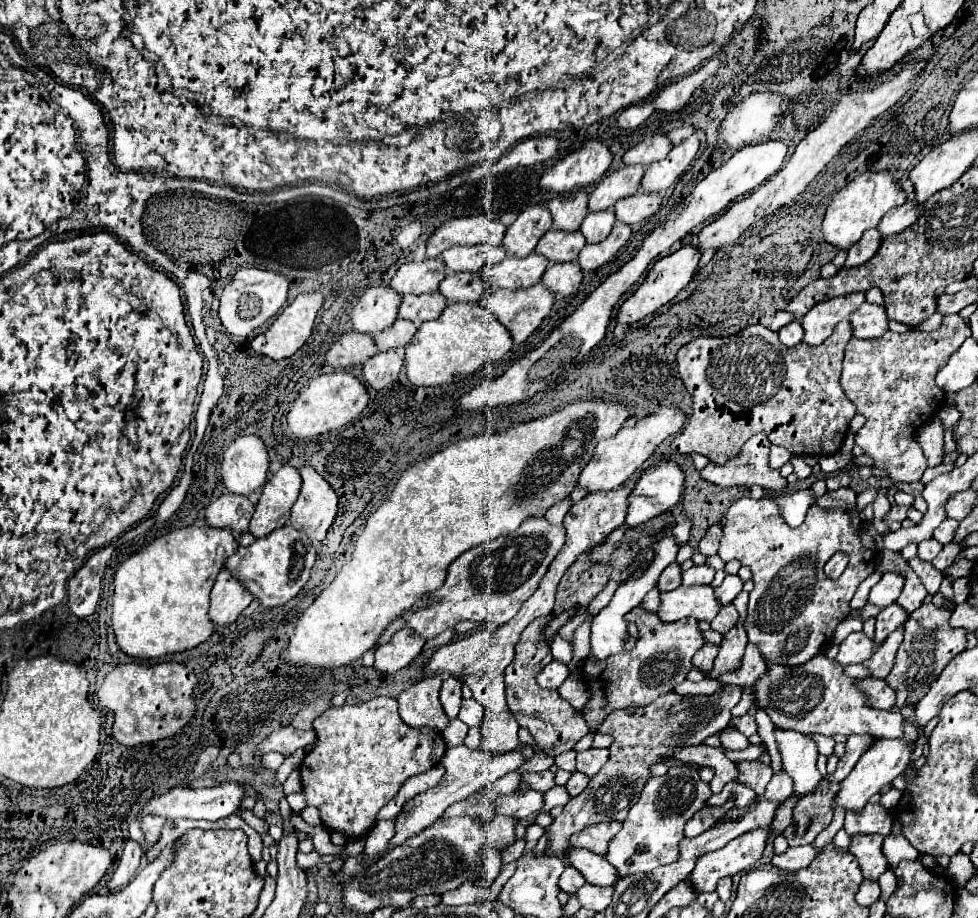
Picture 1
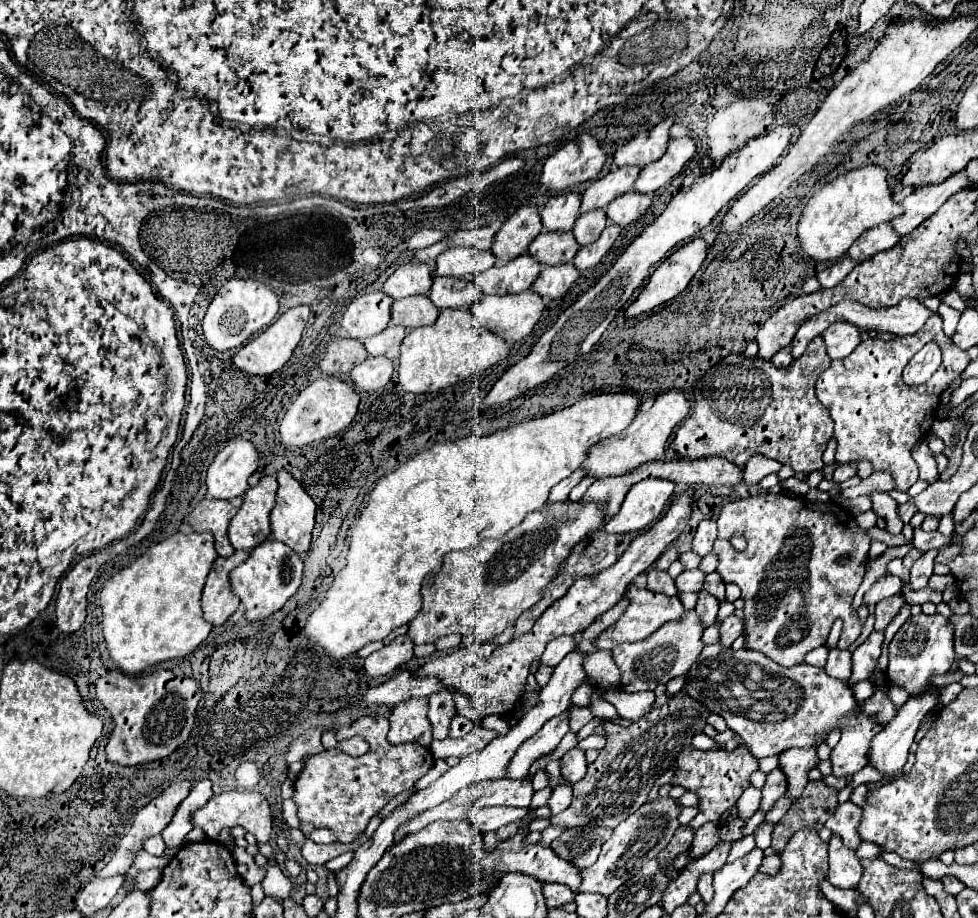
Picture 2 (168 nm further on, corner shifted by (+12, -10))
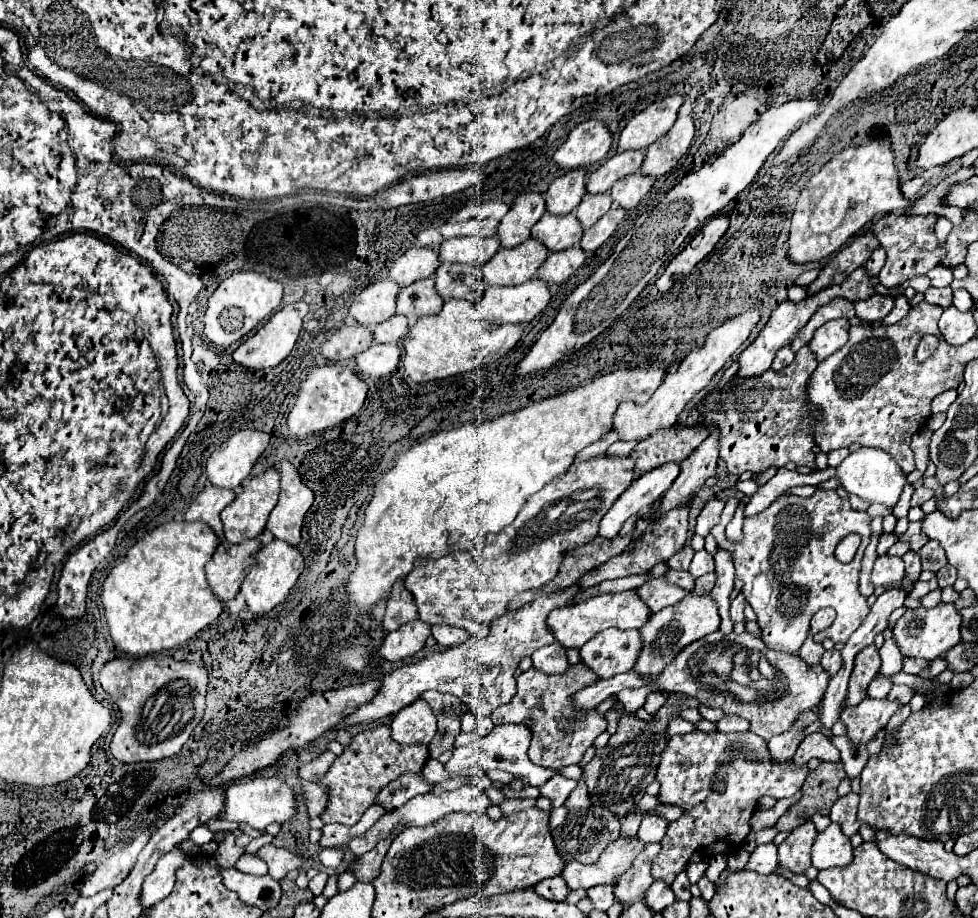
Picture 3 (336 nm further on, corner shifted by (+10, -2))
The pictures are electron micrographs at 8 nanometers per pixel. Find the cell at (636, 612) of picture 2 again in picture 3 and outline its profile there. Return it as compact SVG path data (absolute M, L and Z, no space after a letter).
M632 588L632 590L624 590L624 592L614 592L614 594L600 594L586 602L568 606L568 608L558 608L548 616L548 626L552 626L550 630L554 632L554 638L564 648L580 650L590 638L594 638L598 632L608 630L612 626L616 626L620 630L642 628L648 622L650 614L652 614L652 610L648 608L648 604L638 596L638 590Z

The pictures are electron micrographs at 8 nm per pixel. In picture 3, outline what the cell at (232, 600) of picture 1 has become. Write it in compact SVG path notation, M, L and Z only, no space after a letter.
M244 540L240 544L222 542L214 556L210 558L206 566L208 584L214 592L214 596L224 604L232 600L240 592L240 584L244 580L244 568L252 562L250 556L254 556L260 550L260 540Z

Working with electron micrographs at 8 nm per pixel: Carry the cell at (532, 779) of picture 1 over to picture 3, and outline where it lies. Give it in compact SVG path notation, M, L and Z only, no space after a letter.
M396 826L394 832L392 832L388 838L380 840L380 842L374 846L374 850L370 850L368 854L362 854L362 856L358 858L358 864L354 866L354 874L356 874L360 880L372 882L372 880L380 874L380 864L382 864L382 860L384 860L384 856L386 856L386 850L390 848L392 840L394 840L402 830L404 830L404 828Z

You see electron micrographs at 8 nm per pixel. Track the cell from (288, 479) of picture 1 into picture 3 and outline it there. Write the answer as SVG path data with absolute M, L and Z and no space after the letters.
M268 468L264 474L250 478L244 484L244 490L236 496L236 500L230 506L226 506L220 514L226 540L232 544L238 544L248 538L256 538L266 526L266 520L278 502L278 494L280 494L280 472L276 468Z

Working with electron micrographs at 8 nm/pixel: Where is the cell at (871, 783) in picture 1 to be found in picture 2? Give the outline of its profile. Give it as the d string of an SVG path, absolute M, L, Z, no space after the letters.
M934 688L934 692L922 694L922 696L918 696L918 698L910 698L910 700L902 706L900 714L894 716L894 718L886 724L886 728L884 728L880 734L874 736L872 746L870 746L870 764L876 766L882 774L892 772L892 776L898 776L898 770L904 768L904 764L906 764L906 760L908 760L908 750L910 750L912 742L914 742L914 734L916 734L922 718L924 718L924 716L936 706L936 702L938 702L936 690L938 690L938 688Z

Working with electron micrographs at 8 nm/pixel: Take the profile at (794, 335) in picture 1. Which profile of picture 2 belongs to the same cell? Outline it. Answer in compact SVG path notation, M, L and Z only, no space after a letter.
M786 346L786 348L782 348L778 354L774 354L770 362L772 362L776 368L786 368L786 366L790 366L792 360L794 360L794 358L792 358L792 354L790 354L790 346Z

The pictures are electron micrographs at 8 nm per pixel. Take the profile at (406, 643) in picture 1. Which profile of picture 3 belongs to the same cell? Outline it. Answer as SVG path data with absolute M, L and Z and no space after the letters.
M422 620L406 622L404 626L400 626L398 630L390 632L384 638L384 642L380 646L380 654L388 662L398 662L398 660L414 656L418 650L422 650L428 636L430 636L430 626L426 622L422 622Z

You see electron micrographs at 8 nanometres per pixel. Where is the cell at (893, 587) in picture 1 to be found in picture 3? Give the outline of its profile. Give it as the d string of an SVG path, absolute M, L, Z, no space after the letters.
M878 556L874 570L872 570L872 584L874 586L888 586L904 578L904 560L896 556Z

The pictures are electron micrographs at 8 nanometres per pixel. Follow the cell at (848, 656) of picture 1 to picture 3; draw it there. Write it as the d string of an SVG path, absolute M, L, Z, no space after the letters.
M836 648L826 650L826 652L824 652L824 656L822 656L822 662L820 662L820 664L824 666L824 670L828 670L828 672L830 672L830 676L836 676L836 672L838 672L838 670L840 670L840 666L842 666L840 650L836 650Z

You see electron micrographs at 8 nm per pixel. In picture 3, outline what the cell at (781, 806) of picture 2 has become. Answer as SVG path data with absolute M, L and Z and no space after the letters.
M818 732L806 736L806 738L800 742L800 746L798 746L798 750L796 750L792 762L794 762L798 768L802 768L802 766L804 766L808 760L812 760L812 758L818 758L820 761L827 762L842 762L842 760L840 760L840 752L830 744L830 738L826 738L824 734L818 734Z

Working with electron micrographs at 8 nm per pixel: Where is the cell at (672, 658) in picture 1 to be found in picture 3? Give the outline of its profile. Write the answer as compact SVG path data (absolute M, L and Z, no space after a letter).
M688 594L682 602L668 606L660 612L654 612L652 618L644 628L640 628L642 636L642 648L638 654L638 660L634 664L634 672L640 674L642 678L652 678L658 676L676 656L682 652L688 644L704 638L706 634L716 632L720 626L720 616L718 616L718 606L710 596L694 596Z

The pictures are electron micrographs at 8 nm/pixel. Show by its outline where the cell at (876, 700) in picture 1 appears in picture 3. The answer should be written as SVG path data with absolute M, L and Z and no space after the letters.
M892 686L892 690L888 692L888 698L890 700L896 700L896 702L900 702L900 704L908 704L910 700L912 700L912 696L914 696L914 690L912 688L908 688L908 686Z

